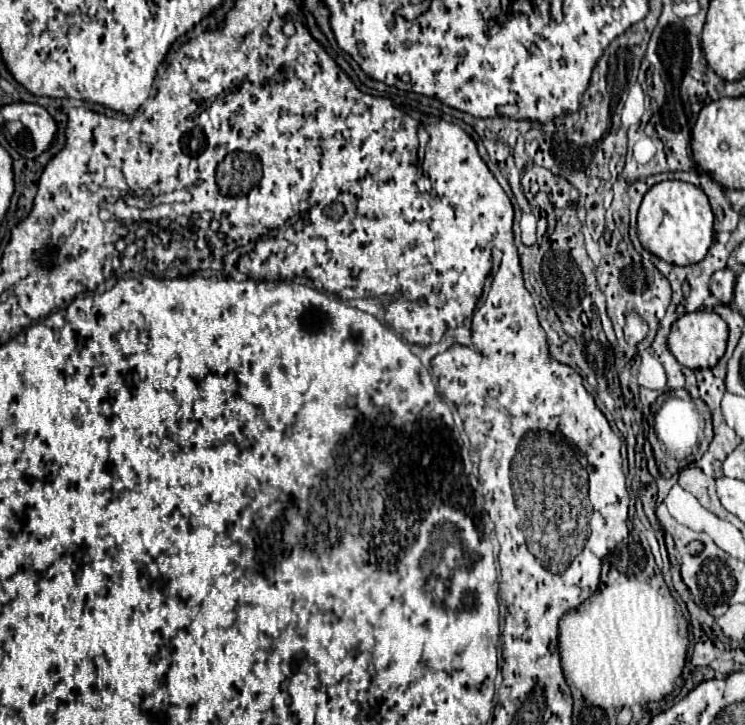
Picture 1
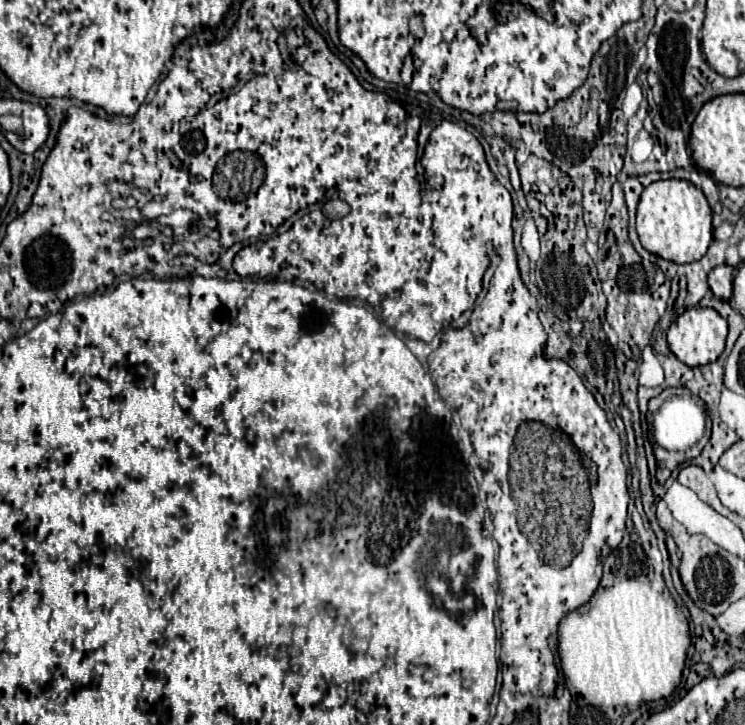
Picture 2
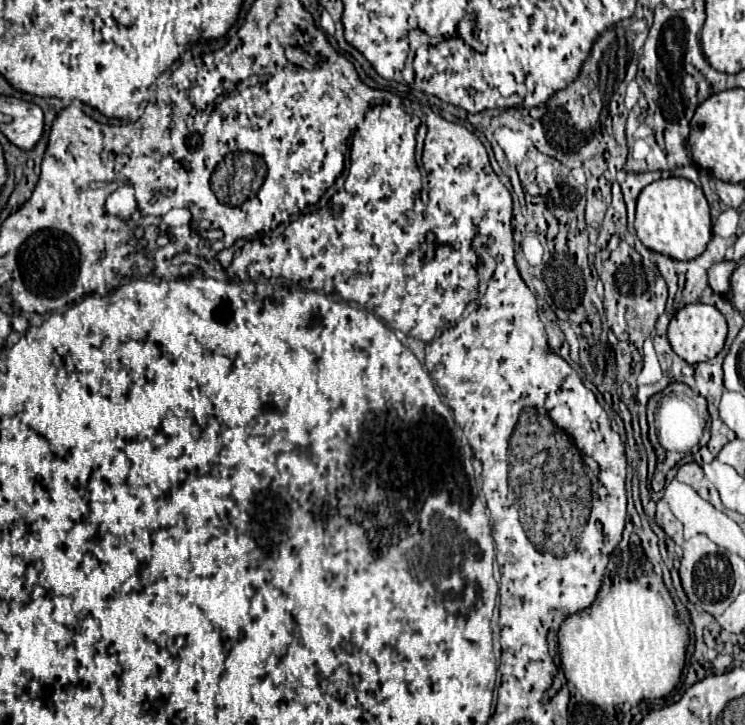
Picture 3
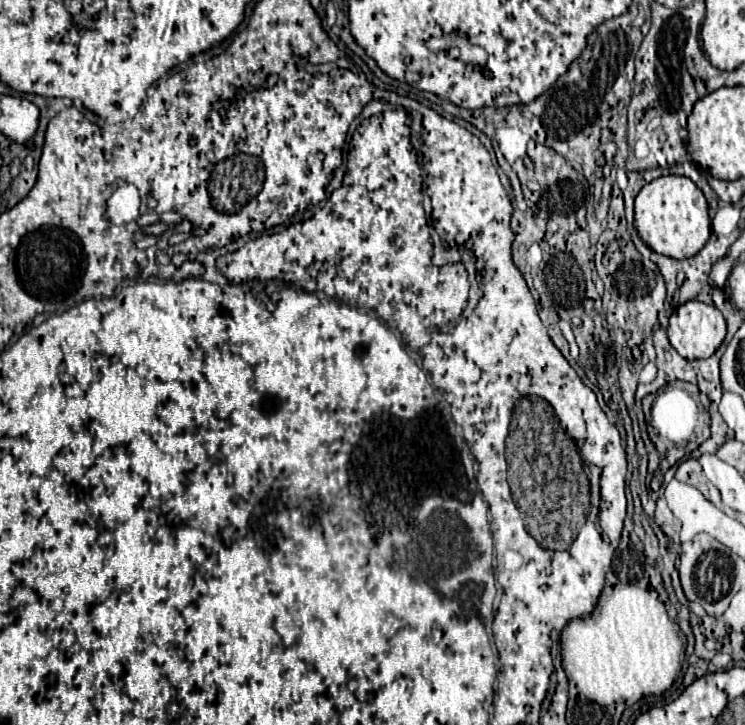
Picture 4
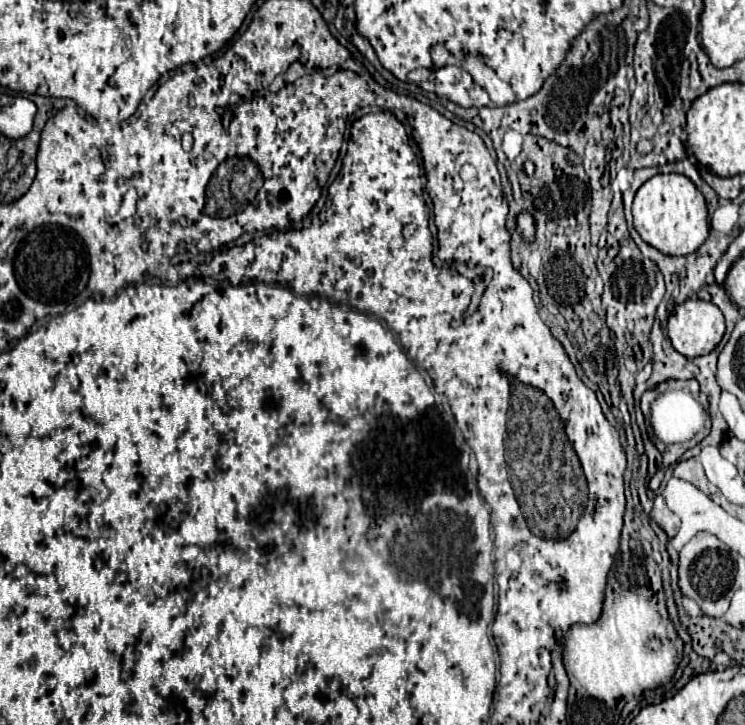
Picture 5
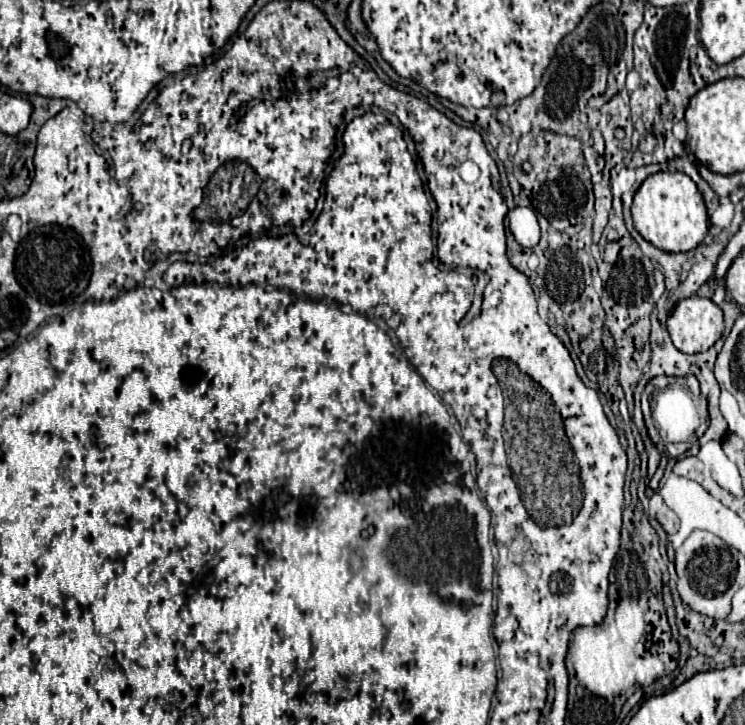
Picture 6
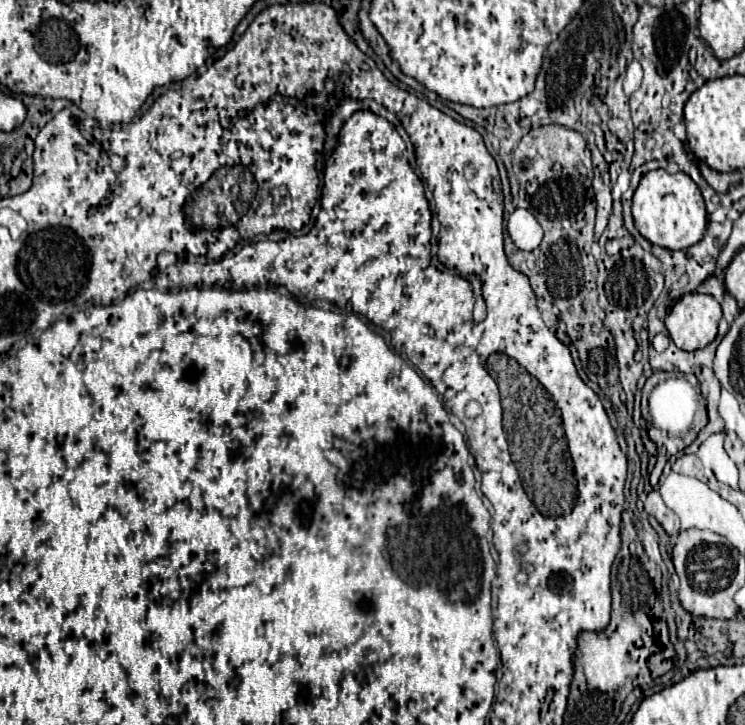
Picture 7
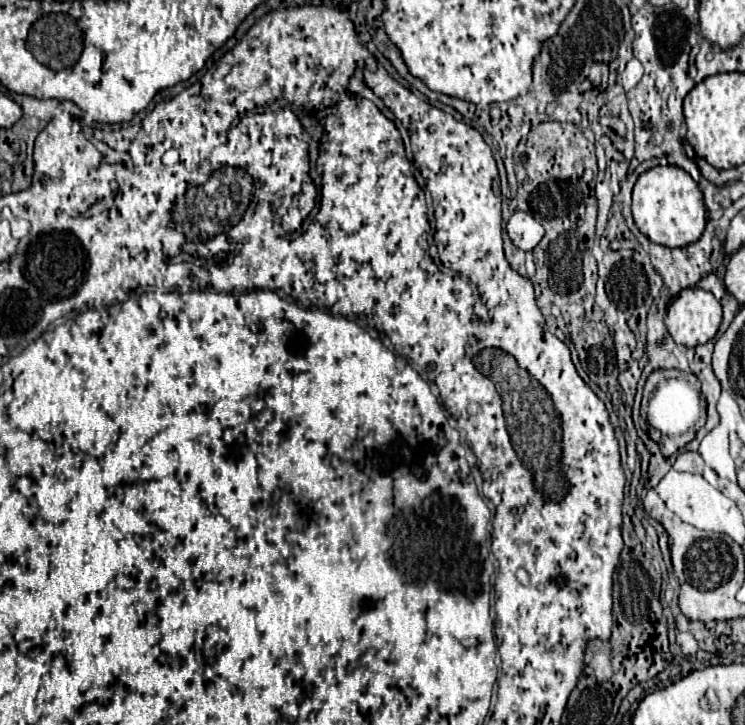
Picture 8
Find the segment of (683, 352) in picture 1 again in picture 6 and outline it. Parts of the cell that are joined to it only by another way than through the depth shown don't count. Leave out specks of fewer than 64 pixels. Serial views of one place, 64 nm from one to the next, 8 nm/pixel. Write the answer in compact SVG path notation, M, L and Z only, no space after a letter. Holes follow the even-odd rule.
M690 296L676 304L666 328L680 352L704 352L722 336L722 310L710 298Z

